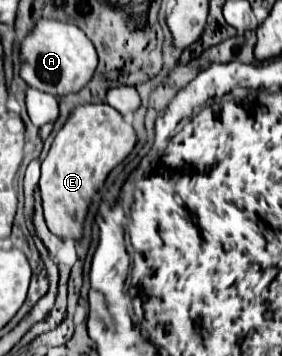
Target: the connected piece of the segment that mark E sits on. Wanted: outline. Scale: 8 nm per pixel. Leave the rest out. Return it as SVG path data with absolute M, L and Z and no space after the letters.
M108 104L76 106L68 122L56 134L48 156L42 160L40 196L44 202L44 218L52 234L58 238L80 240L88 206L106 182L112 168L116 168L136 146L136 132L132 124L124 122L122 114Z

